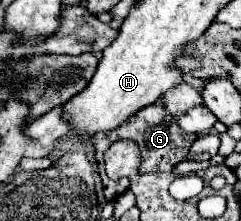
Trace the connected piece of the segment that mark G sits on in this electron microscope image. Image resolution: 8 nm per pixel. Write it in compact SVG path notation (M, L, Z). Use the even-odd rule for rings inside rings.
M153 104L149 108L143 108L141 112L137 112L135 116L131 116L129 120L125 120L119 128L111 130L111 132L97 132L93 134L93 146L95 146L95 158L97 162L101 160L103 152L109 148L111 142L119 140L119 138L129 138L135 140L135 144L139 146L141 152L141 166L139 166L139 174L145 172L171 172L179 162L183 160L209 160L211 156L207 152L199 154L199 156L189 156L191 144L197 140L195 134L185 134L169 116L169 112L163 108L163 104Z

